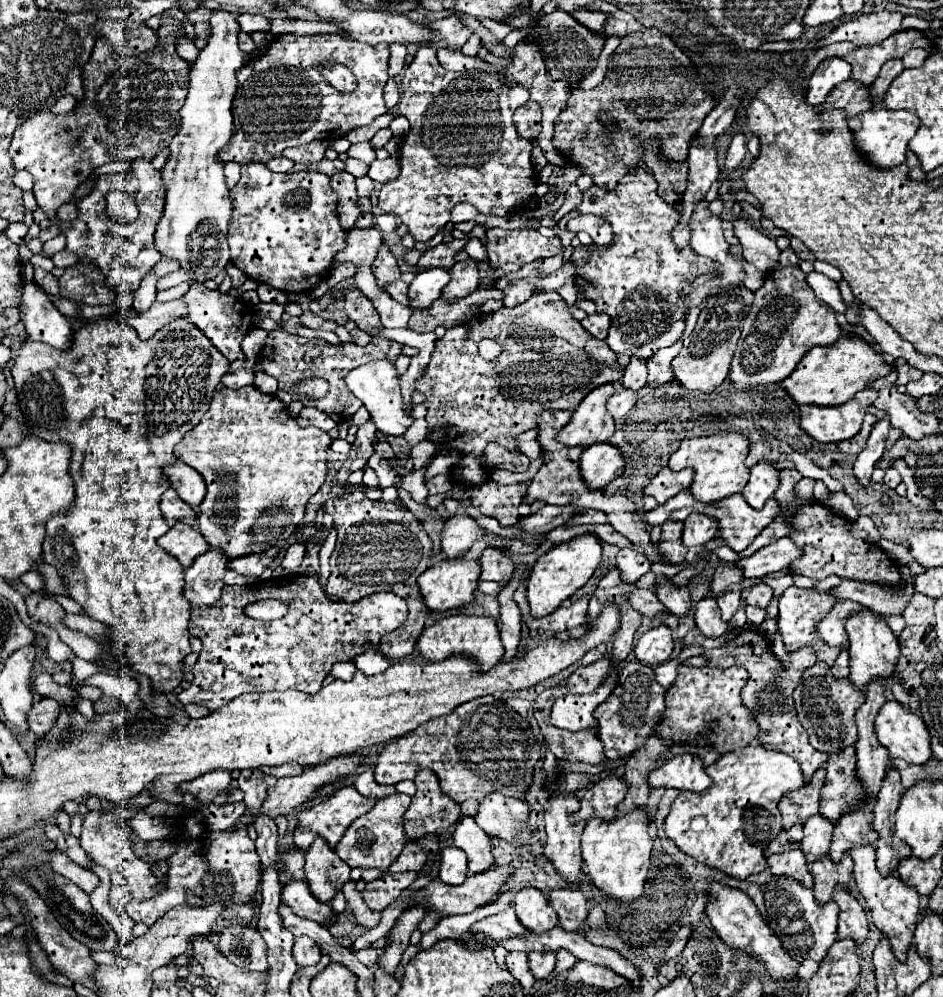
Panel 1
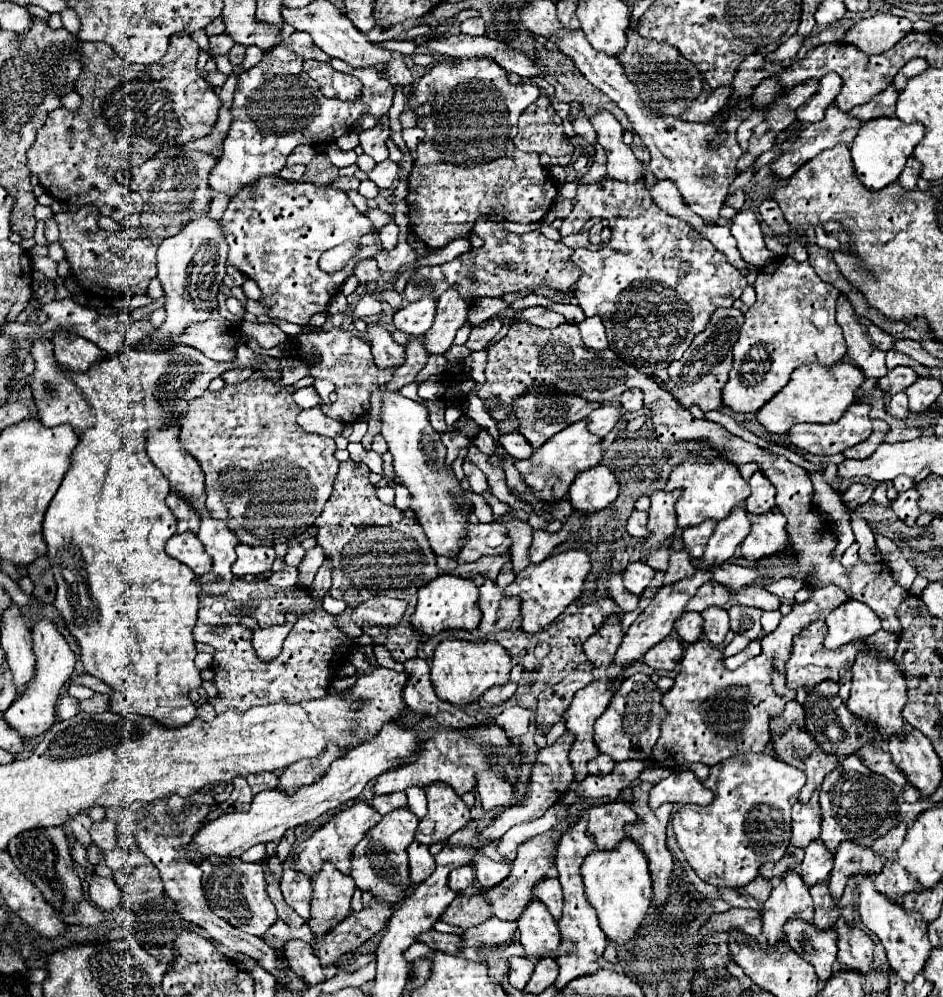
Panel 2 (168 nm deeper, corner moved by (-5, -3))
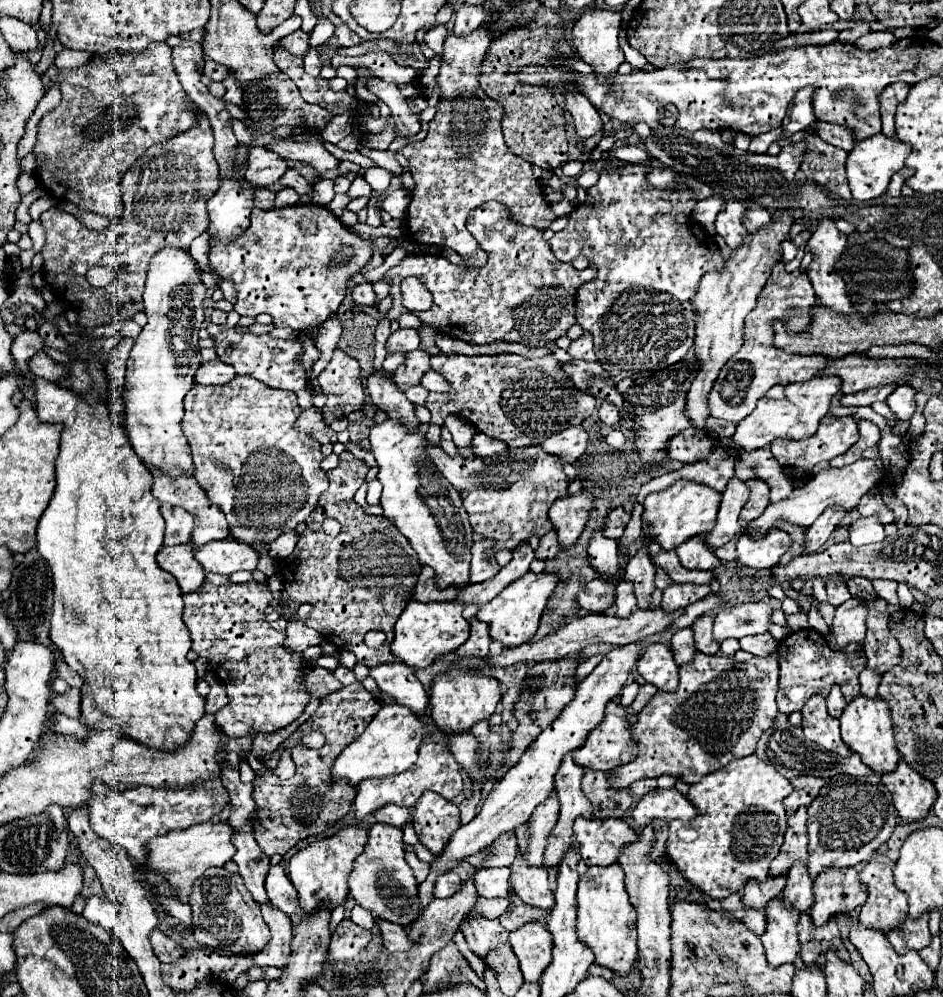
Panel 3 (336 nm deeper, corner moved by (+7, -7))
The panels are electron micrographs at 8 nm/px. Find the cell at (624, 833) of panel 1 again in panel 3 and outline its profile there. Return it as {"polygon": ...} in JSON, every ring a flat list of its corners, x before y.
{"polygon":[[617,862,611,866,589,866,587,872,579,878,579,888,577,888,577,934,579,934,579,940,593,950,597,964,601,964,621,976,625,976,631,970,633,962,637,960,637,928,635,928,637,914,629,902,629,894,625,890,623,878,625,878,625,874]]}

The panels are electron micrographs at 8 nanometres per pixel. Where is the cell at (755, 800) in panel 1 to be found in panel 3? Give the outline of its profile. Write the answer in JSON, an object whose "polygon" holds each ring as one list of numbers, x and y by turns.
{"polygon":[[755,754,745,756,741,760,733,760,731,764,723,766,701,778,701,782,691,784,689,788,689,802,697,804,697,818,690,822,671,820,669,822,669,840,667,840,667,854,677,864,679,872,697,888,701,888,711,898,727,898,739,892,749,878,765,880,769,874,771,858,779,854,783,844,783,834,787,830,787,814,783,810,783,798,789,796,793,790,791,782,781,776,773,766,759,760]]}

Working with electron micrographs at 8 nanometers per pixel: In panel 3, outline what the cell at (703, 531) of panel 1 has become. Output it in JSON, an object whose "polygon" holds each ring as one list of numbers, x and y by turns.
{"polygon":[[701,536,689,538,687,542,683,542,683,546,677,546,675,552,683,566,687,566,689,570,715,570,721,564,721,560,707,548]]}

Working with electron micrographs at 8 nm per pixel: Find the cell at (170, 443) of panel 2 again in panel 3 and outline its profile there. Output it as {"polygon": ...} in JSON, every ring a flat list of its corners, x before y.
{"polygon":[[163,248,151,258,143,306,147,326,135,340,127,360,125,384,125,432,141,462,155,466,171,478,195,472,191,448,181,432,183,398,193,388,193,376,201,364,199,328,205,320,203,270,183,248]]}

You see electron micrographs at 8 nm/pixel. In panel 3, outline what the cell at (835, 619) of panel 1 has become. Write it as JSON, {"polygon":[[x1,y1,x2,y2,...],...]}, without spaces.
{"polygon":[[851,598,835,608,833,624,829,626,829,640,837,644,837,648,845,648,849,642,863,642,865,638,865,616,867,610,861,598]]}

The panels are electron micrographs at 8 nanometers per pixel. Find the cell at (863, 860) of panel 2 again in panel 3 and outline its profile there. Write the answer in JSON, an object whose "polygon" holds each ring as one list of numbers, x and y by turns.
{"polygon":[[855,868,823,870,813,884,815,904,811,906,811,920,815,926,825,924,833,914,851,912,867,898,867,886,859,880]]}

